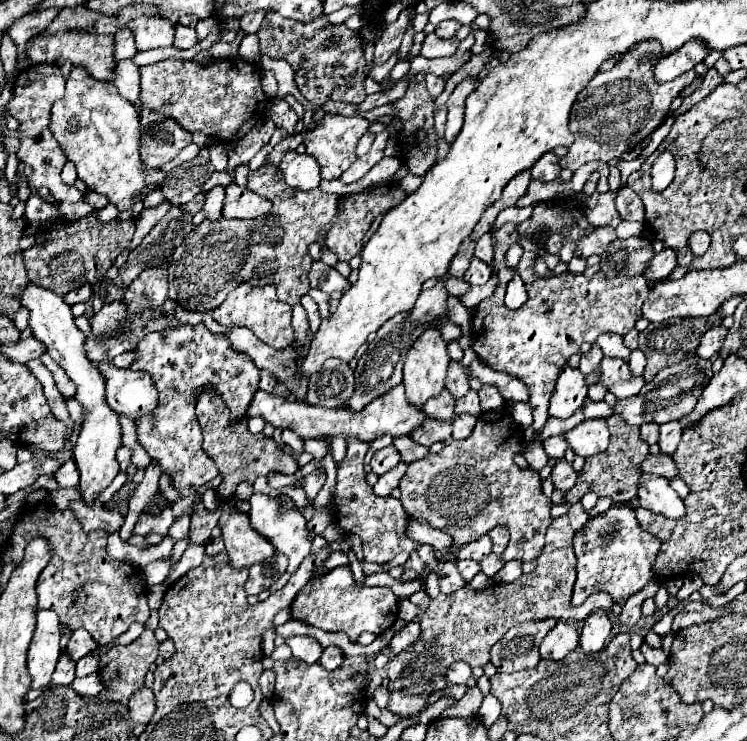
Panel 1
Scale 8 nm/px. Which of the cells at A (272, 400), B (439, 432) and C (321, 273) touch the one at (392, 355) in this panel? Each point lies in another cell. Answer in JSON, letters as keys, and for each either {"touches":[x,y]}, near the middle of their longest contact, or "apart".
{"A":{"touches":[371,401]},"B":"apart","C":"apart"}

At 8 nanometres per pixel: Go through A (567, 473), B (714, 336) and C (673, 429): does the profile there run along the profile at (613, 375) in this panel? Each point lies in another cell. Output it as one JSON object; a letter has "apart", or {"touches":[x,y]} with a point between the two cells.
{"A":"apart","B":"apart","C":"apart"}

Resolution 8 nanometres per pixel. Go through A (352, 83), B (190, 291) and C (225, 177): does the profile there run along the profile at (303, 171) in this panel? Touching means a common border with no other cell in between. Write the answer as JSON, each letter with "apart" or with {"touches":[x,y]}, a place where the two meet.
{"A":"apart","B":{"touches":[298,188]},"C":"apart"}

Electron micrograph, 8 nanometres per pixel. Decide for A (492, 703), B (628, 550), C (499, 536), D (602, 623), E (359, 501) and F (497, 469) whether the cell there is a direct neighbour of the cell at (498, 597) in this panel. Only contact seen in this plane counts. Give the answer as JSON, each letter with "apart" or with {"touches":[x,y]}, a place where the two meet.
{"A":"apart","B":{"touches":[575,577]},"C":"apart","D":{"touches":[595,610]},"E":{"touches":[454,592]},"F":{"touches":[544,538]}}

